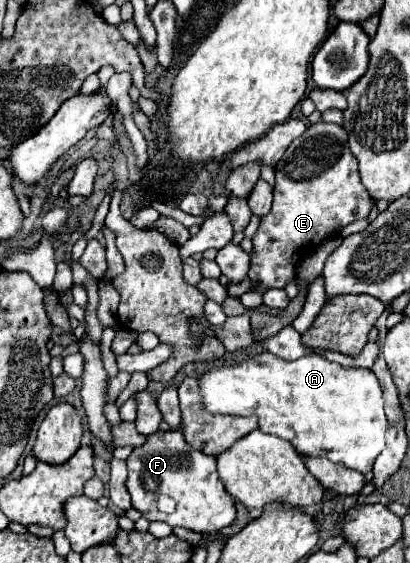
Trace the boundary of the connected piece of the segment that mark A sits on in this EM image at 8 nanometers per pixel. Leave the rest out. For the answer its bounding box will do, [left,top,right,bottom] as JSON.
[198,353,388,473]

